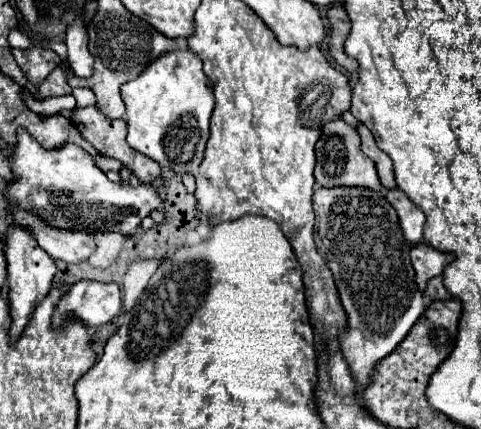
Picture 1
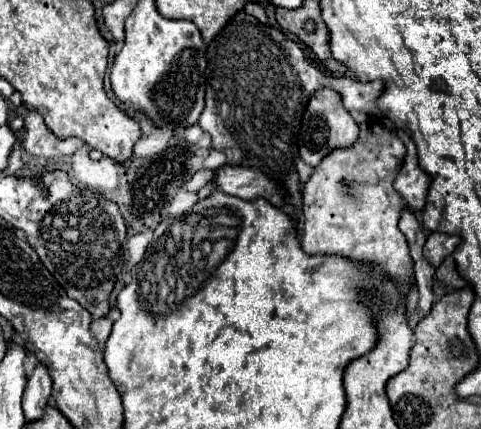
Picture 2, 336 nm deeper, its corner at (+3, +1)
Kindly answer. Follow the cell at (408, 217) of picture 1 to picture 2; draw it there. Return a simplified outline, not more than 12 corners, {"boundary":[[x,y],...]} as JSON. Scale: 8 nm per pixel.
{"boundary":[[402,136],[408,152],[394,180],[412,210],[422,210],[430,176],[418,166],[416,146]]}

